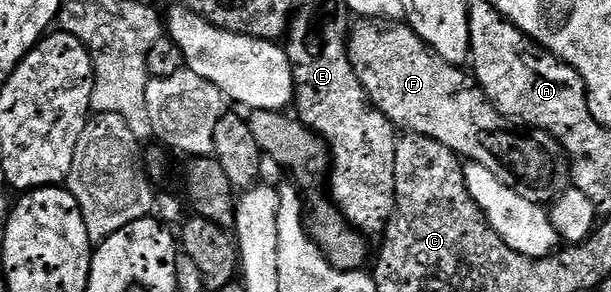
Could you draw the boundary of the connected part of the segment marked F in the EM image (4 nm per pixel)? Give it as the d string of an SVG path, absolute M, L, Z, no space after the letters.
M371 18L356 23L351 25L348 33L348 61L354 66L354 74L358 74L358 82L362 82L373 106L397 129L442 142L442 146L465 161L486 166L486 170L490 170L490 174L494 174L498 182L510 186L515 192L522 194L522 198L530 198L530 202L541 206L555 204L564 192L573 187L572 166L568 163L568 155L552 135L533 131L531 127L521 126L504 117L488 101L488 95L480 89L475 76L463 67L443 60L407 23Z

